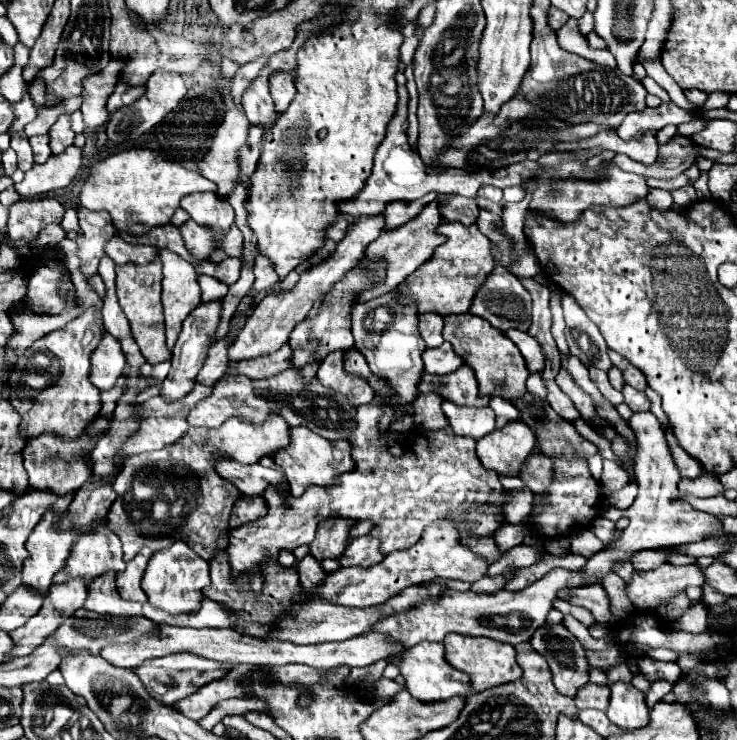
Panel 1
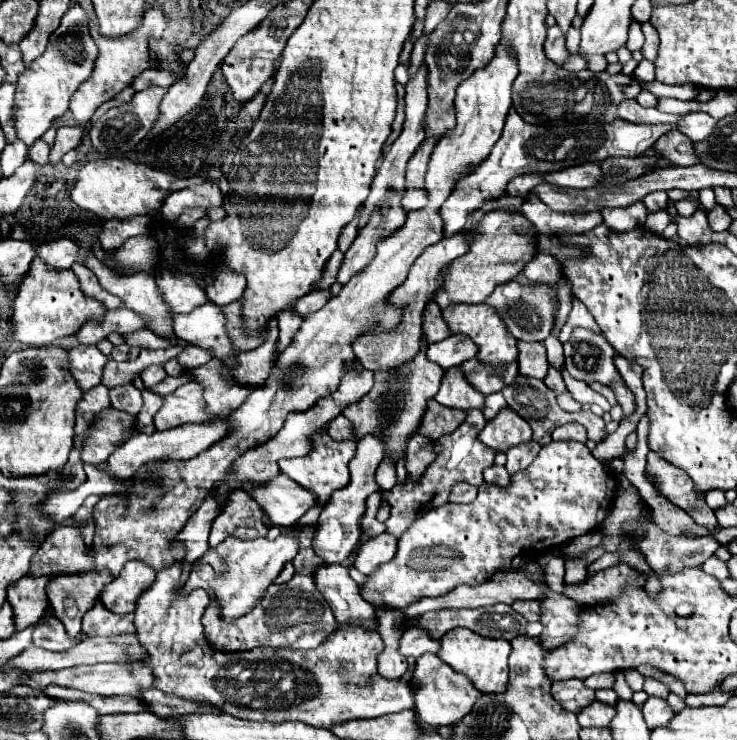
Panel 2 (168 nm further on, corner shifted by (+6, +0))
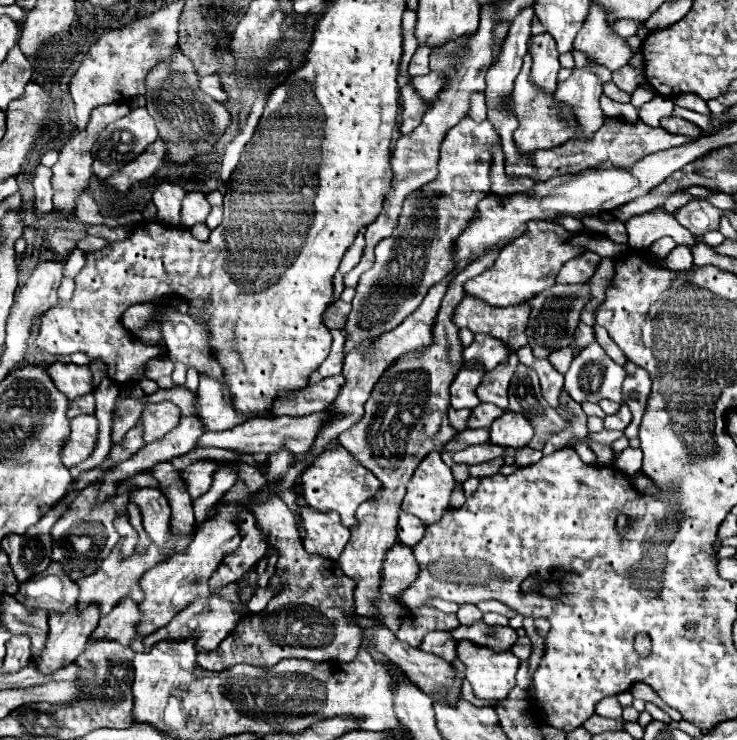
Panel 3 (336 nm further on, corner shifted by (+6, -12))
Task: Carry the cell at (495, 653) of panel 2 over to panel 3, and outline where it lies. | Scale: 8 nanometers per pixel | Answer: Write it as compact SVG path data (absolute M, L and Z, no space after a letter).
M460 640L456 654L466 666L466 680L472 684L474 696L500 702L514 688L514 676L520 660L508 652L492 652L468 640Z

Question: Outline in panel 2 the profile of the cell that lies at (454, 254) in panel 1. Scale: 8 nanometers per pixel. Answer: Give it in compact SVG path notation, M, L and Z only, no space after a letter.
M498 210L492 214L486 214L482 222L478 224L478 232L474 234L476 240L470 246L470 252L456 258L448 274L444 278L444 292L436 294L436 304L444 310L446 306L460 304L478 304L484 302L496 286L510 282L514 276L518 276L524 266L534 260L538 252L538 242L536 242L536 232L532 230L530 220L526 220L524 214L516 210Z

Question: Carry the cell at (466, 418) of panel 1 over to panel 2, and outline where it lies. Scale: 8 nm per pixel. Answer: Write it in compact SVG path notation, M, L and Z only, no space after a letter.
M456 366L446 372L440 392L436 394L436 402L444 406L468 410L468 408L482 408L484 396L480 396L476 388L468 386L468 380L464 380L464 372L460 372L460 366Z

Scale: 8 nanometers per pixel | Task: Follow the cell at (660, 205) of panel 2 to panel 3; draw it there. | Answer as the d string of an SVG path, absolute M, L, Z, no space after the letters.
M656 208L652 212L646 212L642 216L632 216L626 222L628 230L628 246L632 250L646 250L652 242L656 242L662 236L674 238L676 244L688 244L696 240L684 226L678 224L674 216L670 216L666 210Z

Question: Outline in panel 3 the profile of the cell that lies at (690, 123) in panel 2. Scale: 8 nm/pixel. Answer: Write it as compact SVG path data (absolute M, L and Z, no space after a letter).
M668 116L662 120L662 126L670 132L670 134L682 134L682 136L688 136L692 140L698 140L700 138L700 128L688 120L682 120L682 118L676 118L676 116Z

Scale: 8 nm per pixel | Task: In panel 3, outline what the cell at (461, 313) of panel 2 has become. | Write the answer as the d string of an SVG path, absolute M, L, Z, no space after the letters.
M464 296L464 300L456 306L452 322L458 328L468 328L472 334L488 334L502 340L510 352L518 352L528 344L524 336L528 304L488 308L488 304L480 304L480 300L472 300L472 296Z

